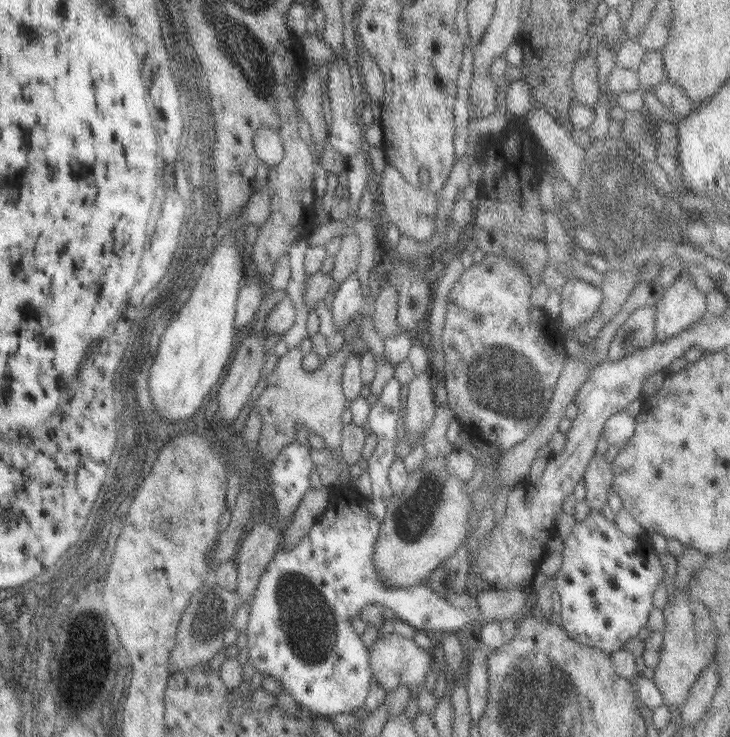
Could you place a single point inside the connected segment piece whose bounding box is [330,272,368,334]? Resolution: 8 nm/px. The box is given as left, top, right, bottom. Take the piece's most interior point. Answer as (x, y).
(347, 304)

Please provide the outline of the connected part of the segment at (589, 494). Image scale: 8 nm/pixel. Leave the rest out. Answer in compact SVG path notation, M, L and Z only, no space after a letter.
M593 455L582 476L584 500L589 510L601 512L601 507L607 504L607 493L612 488L613 478L609 462L603 455Z

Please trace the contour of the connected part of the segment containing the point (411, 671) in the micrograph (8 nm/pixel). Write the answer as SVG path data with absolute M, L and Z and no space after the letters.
M393 632L379 635L368 647L367 656L372 680L375 680L384 691L405 686L414 694L424 687L423 682L432 659L431 652L419 648L413 639L403 638Z

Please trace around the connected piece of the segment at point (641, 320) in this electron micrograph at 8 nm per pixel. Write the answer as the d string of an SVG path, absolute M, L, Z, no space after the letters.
M653 306L637 308L631 312L617 328L610 341L606 360L619 360L635 350L653 344L656 341L654 338L654 315Z

